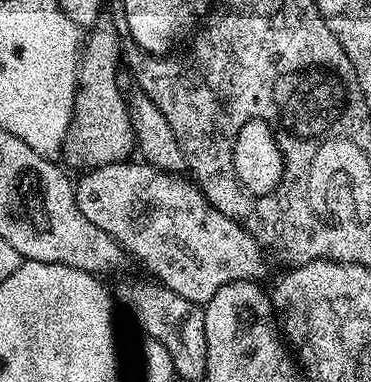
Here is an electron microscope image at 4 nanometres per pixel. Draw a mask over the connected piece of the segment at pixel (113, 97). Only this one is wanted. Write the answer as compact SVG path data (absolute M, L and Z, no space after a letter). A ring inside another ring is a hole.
M96 26L87 33L80 53L80 73L76 83L76 109L72 113L71 126L62 149L63 156L80 170L91 170L102 165L123 163L135 151L136 133L133 130L132 116L128 103L124 101L124 88L116 77L116 71L122 68L122 52L120 56L120 36L112 28Z

